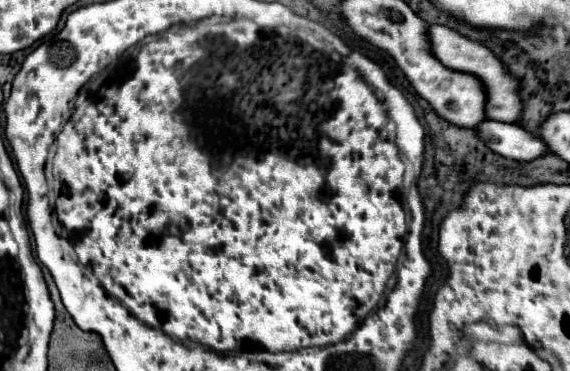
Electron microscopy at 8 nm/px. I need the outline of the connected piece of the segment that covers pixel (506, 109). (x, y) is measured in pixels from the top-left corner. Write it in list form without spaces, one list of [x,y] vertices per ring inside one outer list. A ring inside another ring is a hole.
[[[431,25],[427,29],[427,37],[429,37],[431,53],[441,65],[445,65],[453,71],[469,73],[481,81],[481,85],[485,87],[483,91],[485,91],[485,117],[487,119],[505,121],[505,123],[517,121],[517,117],[521,113],[521,99],[517,97],[517,79],[509,77],[509,73],[505,73],[505,69],[501,69],[501,61],[495,59],[495,55],[487,47],[483,47],[481,43],[471,41],[443,25]]]

